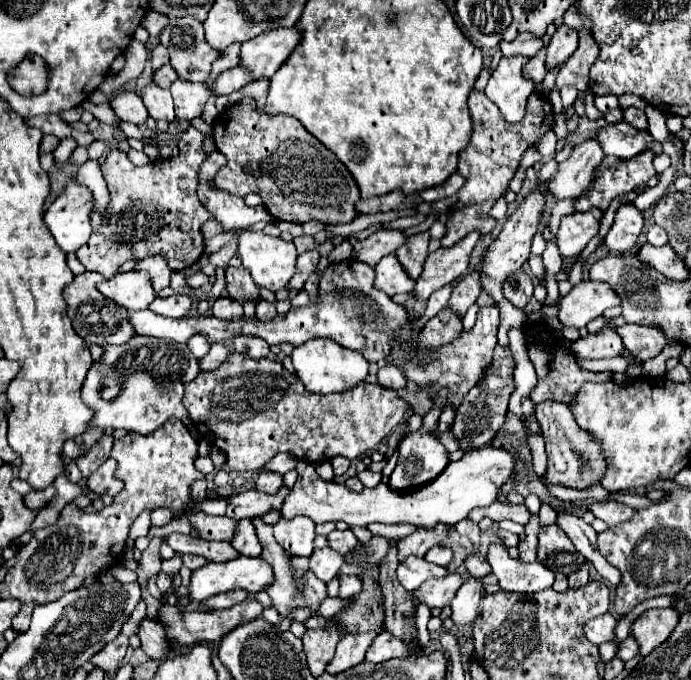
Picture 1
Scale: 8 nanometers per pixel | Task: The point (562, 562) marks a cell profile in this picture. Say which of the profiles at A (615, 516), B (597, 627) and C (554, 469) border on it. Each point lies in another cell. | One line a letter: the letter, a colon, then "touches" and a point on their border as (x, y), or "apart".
A: apart
B: apart
C: apart

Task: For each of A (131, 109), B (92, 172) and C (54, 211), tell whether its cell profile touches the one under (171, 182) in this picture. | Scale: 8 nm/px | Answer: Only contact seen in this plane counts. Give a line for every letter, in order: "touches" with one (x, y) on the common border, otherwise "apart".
A: apart
B: touches (109, 196)
C: touches (86, 242)

